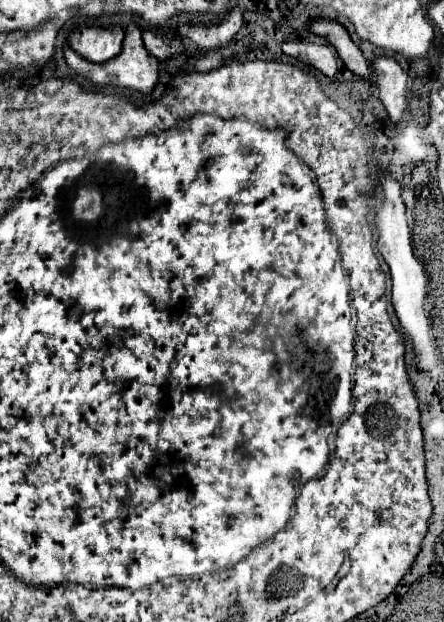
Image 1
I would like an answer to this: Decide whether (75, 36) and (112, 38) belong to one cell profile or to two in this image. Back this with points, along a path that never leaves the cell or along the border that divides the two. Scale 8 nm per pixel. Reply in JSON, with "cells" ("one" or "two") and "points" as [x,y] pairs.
{"cells":"one","points":[[78,47],[100,43],[106,38]]}

